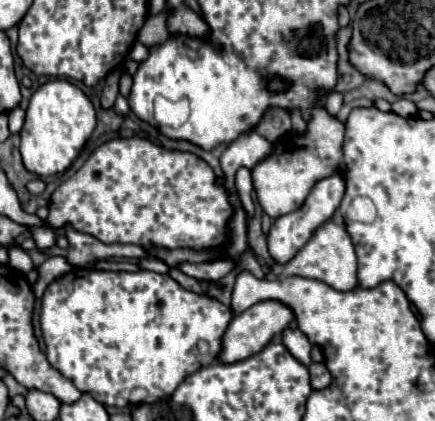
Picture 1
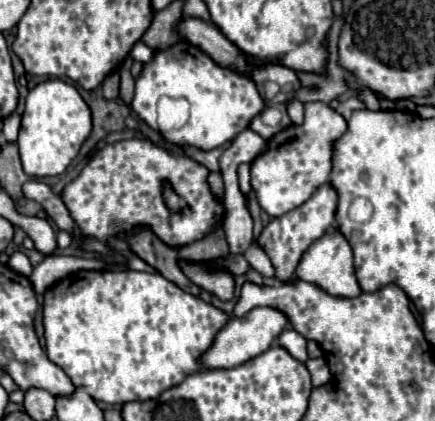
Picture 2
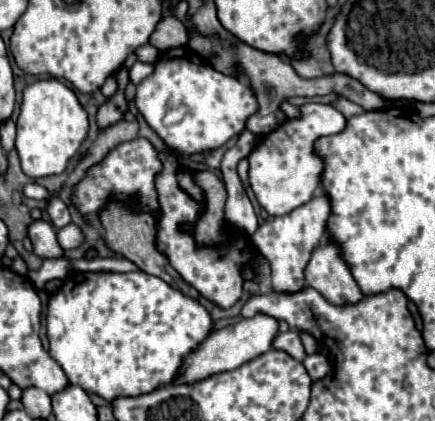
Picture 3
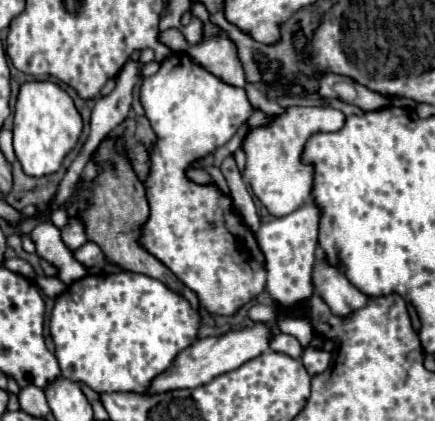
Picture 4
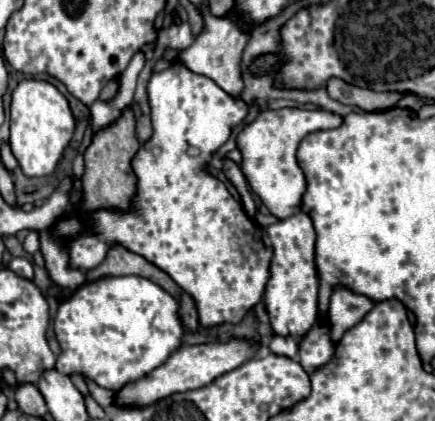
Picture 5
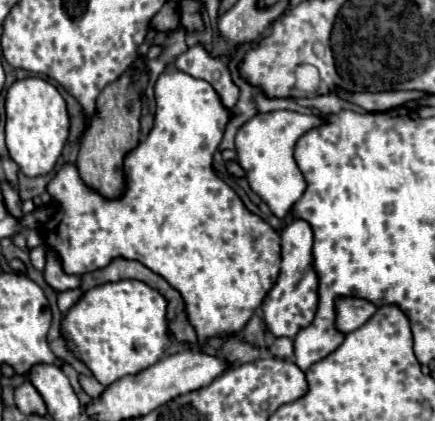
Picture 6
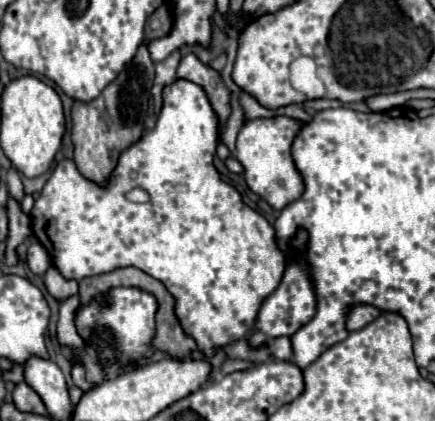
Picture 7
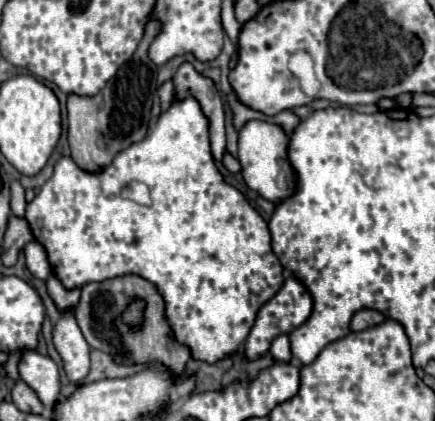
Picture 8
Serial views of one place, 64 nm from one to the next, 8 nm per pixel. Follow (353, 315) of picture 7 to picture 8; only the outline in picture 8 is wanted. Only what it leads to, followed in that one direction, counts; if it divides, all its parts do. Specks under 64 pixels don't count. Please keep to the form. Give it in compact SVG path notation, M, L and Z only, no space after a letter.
M360 310L360 312L354 314L354 318L350 322L350 328L352 328L352 332L362 332L366 328L382 324L384 320L386 318L380 312L376 312L376 310Z

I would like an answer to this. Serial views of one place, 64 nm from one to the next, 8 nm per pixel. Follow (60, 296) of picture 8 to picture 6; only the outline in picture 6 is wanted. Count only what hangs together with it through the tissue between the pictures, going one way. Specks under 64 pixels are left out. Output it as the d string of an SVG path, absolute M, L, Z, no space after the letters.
M48 250L48 262L44 268L44 278L48 282L48 286L56 292L66 292L66 290L74 290L80 286L80 276L68 276L62 266L60 260L56 258L54 252Z

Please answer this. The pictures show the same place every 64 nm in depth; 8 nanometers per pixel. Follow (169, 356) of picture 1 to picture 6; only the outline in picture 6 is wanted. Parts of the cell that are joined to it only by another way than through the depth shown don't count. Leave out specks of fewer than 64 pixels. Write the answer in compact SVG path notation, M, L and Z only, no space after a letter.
M120 280L98 286L72 306L62 320L62 336L70 348L88 364L94 378L108 386L122 376L136 374L156 364L164 346L166 334L166 300L154 288L138 280Z

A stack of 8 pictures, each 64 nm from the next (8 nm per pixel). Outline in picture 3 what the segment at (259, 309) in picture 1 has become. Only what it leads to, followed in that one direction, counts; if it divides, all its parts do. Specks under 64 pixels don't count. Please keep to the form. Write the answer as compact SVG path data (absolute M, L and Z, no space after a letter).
M256 314L254 318L246 318L234 326L216 330L200 344L200 348L196 348L196 352L188 354L188 360L184 360L184 368L180 368L180 376L176 376L172 384L194 384L208 376L238 368L244 362L268 352L272 348L272 340L276 334L278 334L278 322L264 314Z

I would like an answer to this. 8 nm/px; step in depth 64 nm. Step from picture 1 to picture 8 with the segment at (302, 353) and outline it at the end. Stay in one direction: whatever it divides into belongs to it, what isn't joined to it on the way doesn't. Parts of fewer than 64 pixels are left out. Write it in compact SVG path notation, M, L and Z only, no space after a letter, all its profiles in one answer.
M286 334L274 338L272 348L270 348L270 354L272 354L274 360L278 360L278 362L290 362L292 354L290 354L290 342L288 342L288 336L286 336Z

